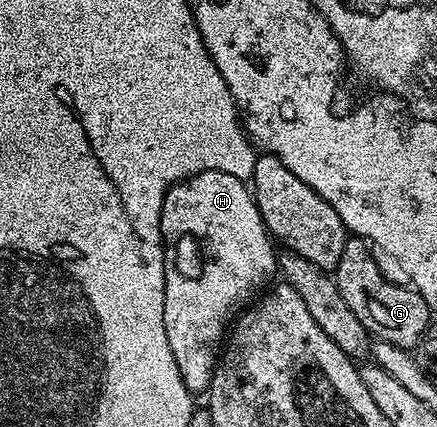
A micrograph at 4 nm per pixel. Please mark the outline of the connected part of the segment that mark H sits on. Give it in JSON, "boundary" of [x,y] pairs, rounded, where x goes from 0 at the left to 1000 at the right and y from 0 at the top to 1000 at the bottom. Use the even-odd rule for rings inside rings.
{"boundary":[[[467,400],[396,433],[375,457],[366,532],[380,585],[375,775],[384,775],[384,808],[394,813],[394,831],[403,831],[403,855],[437,923],[469,923],[531,754],[629,656],[632,574],[609,543],[574,436],[513,400]]]}

